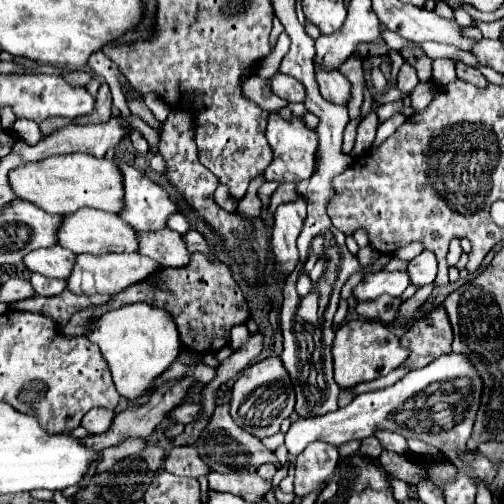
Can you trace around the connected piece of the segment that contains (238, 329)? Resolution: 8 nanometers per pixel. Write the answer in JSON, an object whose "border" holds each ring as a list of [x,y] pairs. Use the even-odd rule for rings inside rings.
{"border":[[[237,324],[235,328],[230,330],[230,346],[233,350],[245,346],[247,340],[249,340],[249,330],[247,330],[245,324]]]}

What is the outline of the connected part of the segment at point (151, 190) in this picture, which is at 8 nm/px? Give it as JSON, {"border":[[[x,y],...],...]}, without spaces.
{"border":[[[113,158],[113,162],[117,162],[125,178],[125,208],[119,216],[133,224],[137,232],[165,228],[167,218],[177,212],[177,206],[169,198],[167,190],[121,158]]]}

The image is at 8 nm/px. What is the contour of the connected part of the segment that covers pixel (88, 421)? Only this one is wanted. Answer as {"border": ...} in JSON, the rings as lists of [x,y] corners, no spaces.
{"border":[[[93,408],[93,410],[89,410],[89,412],[83,416],[81,426],[85,426],[91,434],[103,434],[103,432],[107,432],[107,430],[111,428],[113,416],[115,416],[113,410]]]}

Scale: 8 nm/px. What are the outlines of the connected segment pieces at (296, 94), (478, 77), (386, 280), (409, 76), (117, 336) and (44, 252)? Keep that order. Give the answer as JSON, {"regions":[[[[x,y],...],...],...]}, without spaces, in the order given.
{"regions":[[[[277,72],[271,78],[271,88],[273,92],[277,92],[277,96],[285,98],[287,102],[305,102],[305,86],[293,76],[281,76]]],[[[457,62],[455,70],[457,70],[457,78],[461,78],[461,80],[465,80],[469,84],[475,84],[475,86],[487,86],[487,80],[479,70],[475,70],[475,68],[471,68],[463,62]]],[[[375,272],[375,274],[367,274],[359,286],[353,290],[357,300],[373,300],[381,294],[391,294],[391,296],[401,296],[405,292],[405,288],[411,284],[411,278],[407,272]]],[[[403,62],[401,64],[401,70],[399,70],[399,76],[397,76],[397,88],[403,94],[409,94],[417,84],[419,84],[419,78],[417,78],[417,72],[415,72],[413,64]]],[[[137,302],[117,310],[105,312],[101,318],[91,322],[87,338],[101,348],[101,356],[107,362],[117,392],[127,400],[137,400],[155,386],[155,380],[173,364],[183,350],[177,324],[171,314],[163,308]]],[[[53,246],[53,248],[41,248],[37,252],[29,252],[25,256],[25,264],[31,272],[43,274],[47,278],[61,278],[69,280],[71,270],[75,266],[75,254],[63,246]]]]}

